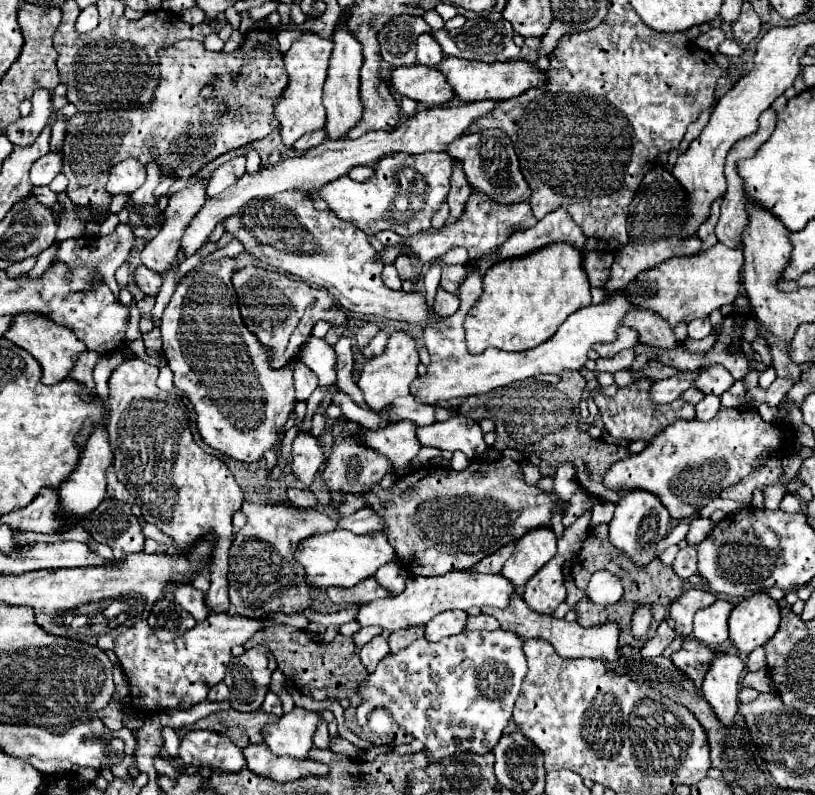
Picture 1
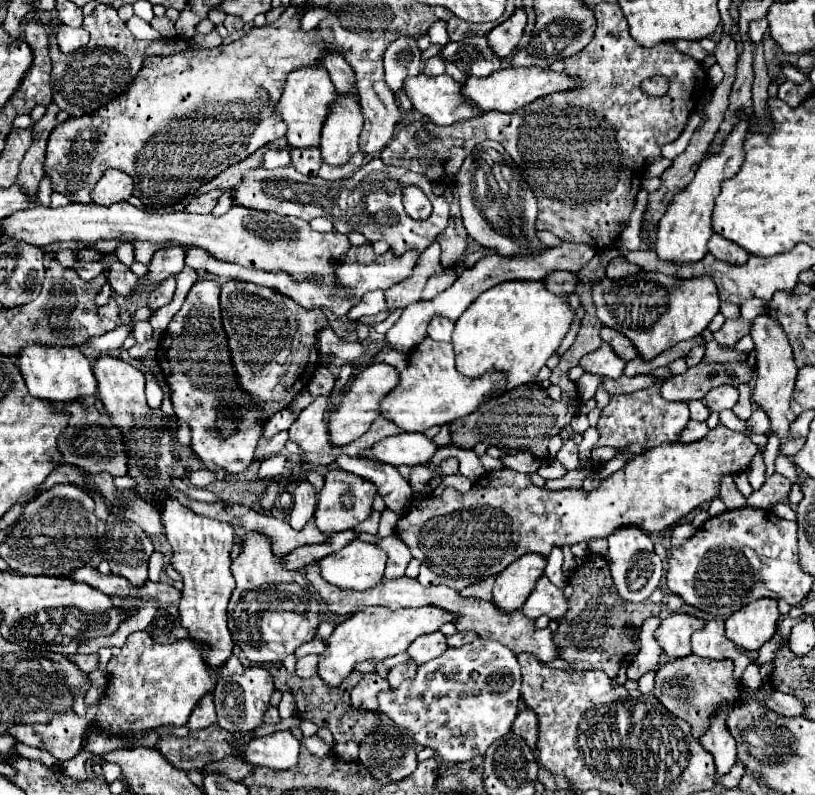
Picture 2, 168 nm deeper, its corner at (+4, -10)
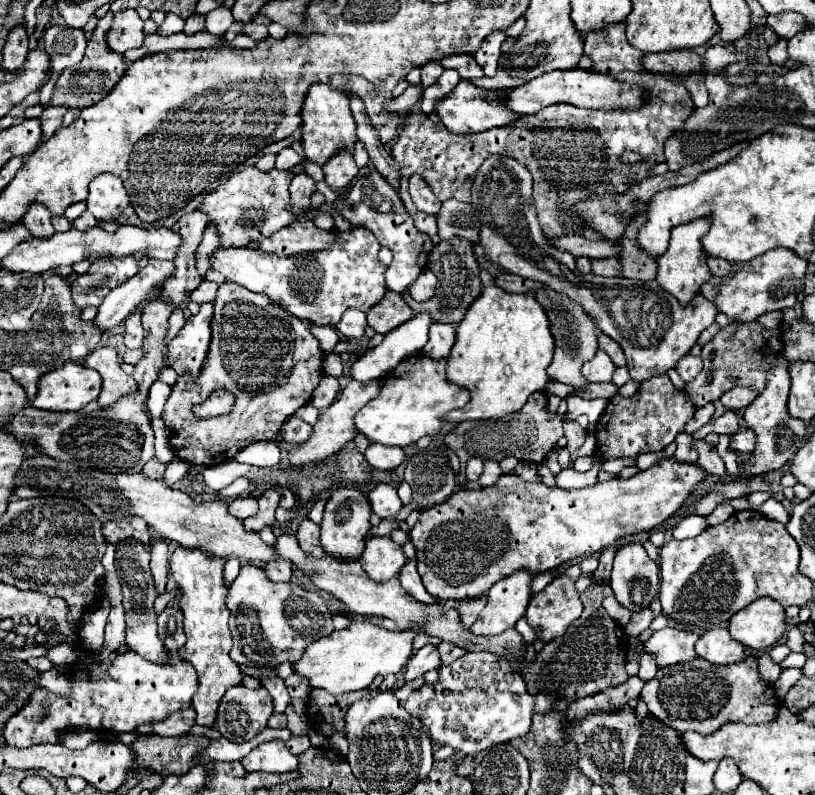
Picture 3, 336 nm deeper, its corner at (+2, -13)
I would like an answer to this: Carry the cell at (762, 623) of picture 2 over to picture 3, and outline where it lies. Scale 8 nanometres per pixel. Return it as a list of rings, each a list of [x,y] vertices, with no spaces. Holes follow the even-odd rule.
[[[758,598],[730,618],[732,638],[746,648],[764,652],[786,632],[784,608],[772,598]]]

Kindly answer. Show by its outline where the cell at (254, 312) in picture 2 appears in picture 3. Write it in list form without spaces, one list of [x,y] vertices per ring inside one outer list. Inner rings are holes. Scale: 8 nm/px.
[[[232,282],[220,284],[214,300],[210,358],[206,358],[206,366],[202,368],[198,382],[194,382],[194,378],[182,376],[176,380],[162,414],[170,430],[170,448],[174,450],[174,454],[190,464],[216,466],[220,462],[232,460],[242,448],[246,448],[252,442],[278,440],[278,430],[282,428],[282,422],[286,422],[286,418],[290,418],[298,408],[310,402],[310,396],[322,378],[324,352],[320,350],[318,340],[314,338],[310,328],[310,322],[300,320],[294,314],[288,314],[280,304],[272,302],[264,294],[250,292]],[[218,388],[228,390],[234,396],[232,412],[216,418],[196,418],[192,406],[204,402]]]

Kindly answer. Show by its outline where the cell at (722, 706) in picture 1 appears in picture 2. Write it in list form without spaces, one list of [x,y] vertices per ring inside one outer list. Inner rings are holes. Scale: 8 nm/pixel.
[[[720,707],[720,711],[716,711],[712,717],[706,735],[700,739],[702,747],[708,753],[712,753],[718,775],[726,775],[732,769],[732,765],[736,763],[736,743],[726,729],[728,713],[730,713],[728,707]]]

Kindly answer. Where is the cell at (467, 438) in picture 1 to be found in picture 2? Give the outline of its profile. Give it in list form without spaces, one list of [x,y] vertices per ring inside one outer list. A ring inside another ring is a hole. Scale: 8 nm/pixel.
[[[400,433],[378,441],[371,449],[374,459],[398,467],[428,463],[438,451],[438,445],[434,445],[422,433]]]

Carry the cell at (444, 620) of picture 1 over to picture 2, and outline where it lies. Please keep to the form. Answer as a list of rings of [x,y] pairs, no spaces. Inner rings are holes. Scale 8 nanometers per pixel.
[[[436,631],[436,633],[430,633],[430,635],[418,637],[408,647],[408,655],[410,655],[410,659],[416,661],[416,665],[422,665],[422,663],[442,655],[446,651],[446,647],[448,647],[446,645],[446,637],[440,631]]]

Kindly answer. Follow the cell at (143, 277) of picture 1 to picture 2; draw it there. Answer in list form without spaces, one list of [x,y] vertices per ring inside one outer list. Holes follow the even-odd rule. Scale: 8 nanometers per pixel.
[[[108,271],[106,275],[108,283],[112,285],[112,291],[118,295],[132,297],[132,289],[138,285],[138,277],[132,271]]]

